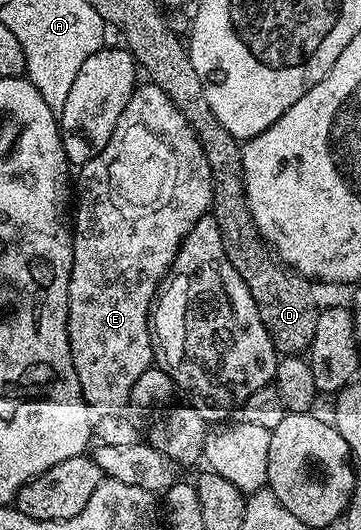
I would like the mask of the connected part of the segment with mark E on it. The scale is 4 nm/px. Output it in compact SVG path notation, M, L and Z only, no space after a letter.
M153 84L139 85L135 89L134 95L128 100L128 104L124 108L124 112L120 116L120 120L116 124L116 128L112 132L112 136L108 140L108 144L104 144L104 148L92 160L80 166L76 174L76 202L78 198L78 211L73 211L72 214L72 233L74 236L74 259L72 260L72 272L70 273L70 287L68 288L68 316L66 317L66 327L68 328L68 336L70 337L70 351L72 352L72 364L76 368L76 376L78 383L82 389L82 395L86 398L86 405L91 408L97 408L99 411L110 412L115 408L122 408L118 406L127 405L130 402L130 393L132 392L132 384L136 384L136 380L140 380L140 376L144 376L144 372L151 369L155 365L154 360L154 341L150 339L150 328L152 325L152 307L156 301L156 295L159 293L160 287L163 285L164 279L170 273L170 265L174 263L176 252L180 248L180 244L184 240L184 236L188 236L188 232L192 228L192 224L196 224L196 220L200 220L211 209L211 202L213 200L213 178L212 171L209 168L208 160L205 158L204 148L201 147L201 142L194 134L193 129L189 126L188 120L181 114L180 108L173 103L173 101L165 94L160 87Z

